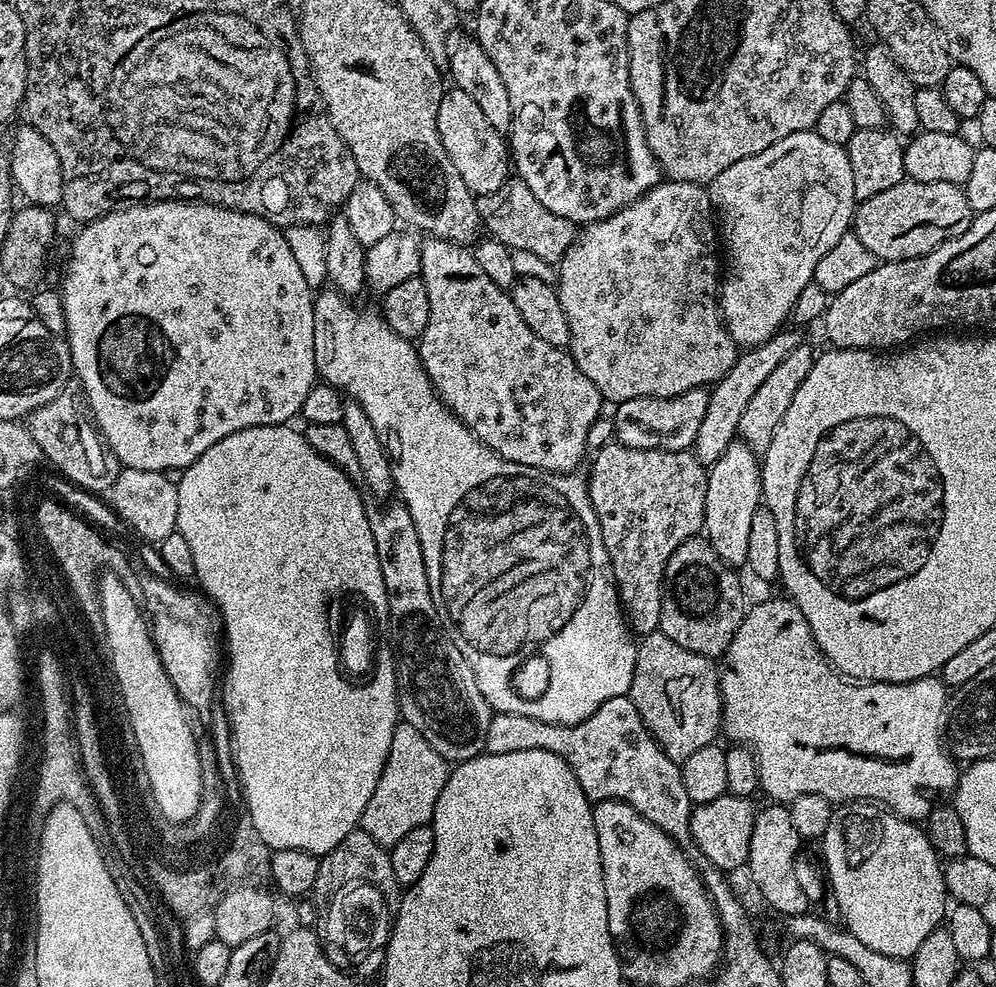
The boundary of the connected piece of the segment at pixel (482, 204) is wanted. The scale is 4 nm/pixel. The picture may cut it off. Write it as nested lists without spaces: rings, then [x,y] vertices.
[[[518,178],[506,179],[494,193],[476,196],[476,209],[483,231],[491,239],[502,242],[512,250],[526,250],[530,254],[538,254],[538,258],[546,258],[546,262],[553,265],[562,259],[578,231],[577,225],[546,210],[546,206],[542,206],[542,202],[534,198],[530,186],[526,186],[526,182]]]

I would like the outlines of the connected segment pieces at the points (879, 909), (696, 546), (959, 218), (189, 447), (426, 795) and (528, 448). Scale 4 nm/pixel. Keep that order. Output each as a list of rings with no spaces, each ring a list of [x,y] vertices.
[[[844,802],[833,811],[829,825],[822,837],[822,844],[824,844],[824,860],[822,856],[822,864],[826,869],[826,880],[828,876],[829,882],[832,883],[830,895],[838,902],[843,927],[850,934],[854,934],[854,938],[858,938],[858,942],[863,942],[864,945],[870,946],[870,950],[878,950],[878,954],[890,954],[894,958],[908,960],[918,950],[918,946],[922,946],[923,940],[926,939],[926,934],[930,934],[934,929],[941,927],[945,923],[946,909],[949,907],[950,897],[948,887],[944,884],[942,860],[935,847],[928,840],[925,829],[919,823],[903,820],[896,813],[889,812],[872,802]]]
[[[703,535],[682,541],[678,550],[670,554],[670,562],[666,562],[659,631],[664,632],[670,642],[678,642],[678,646],[686,646],[686,650],[694,654],[723,657],[746,611],[744,592],[736,572],[735,567],[718,558],[714,546]]]
[[[907,178],[898,182],[898,186],[890,186],[890,190],[882,190],[882,194],[874,194],[874,198],[859,201],[858,207],[854,212],[854,231],[858,238],[862,238],[862,246],[866,246],[866,250],[870,250],[870,254],[874,254],[880,262],[909,260],[930,254],[930,250],[942,246],[947,240],[966,234],[974,215],[961,185],[950,182],[918,182]]]
[[[154,200],[116,206],[105,216],[87,221],[81,228],[84,229],[72,244],[64,285],[58,288],[66,314],[64,336],[68,341],[72,371],[88,400],[88,411],[107,451],[115,459],[117,456],[123,467],[162,473],[171,468],[185,469],[206,454],[214,442],[222,442],[222,438],[238,430],[286,424],[300,416],[306,394],[310,394],[318,382],[314,362],[314,289],[307,284],[281,229],[263,216],[186,200]]]
[[[397,723],[386,766],[378,778],[378,786],[374,786],[374,794],[370,794],[370,802],[366,802],[359,827],[370,834],[374,842],[391,850],[405,834],[410,834],[410,830],[418,830],[418,826],[431,821],[438,794],[442,794],[442,786],[446,786],[449,771],[449,761],[438,754],[438,750],[434,750],[434,746],[414,730],[414,726]]]
[[[428,238],[420,245],[420,277],[426,282],[426,294],[430,294],[430,322],[426,322],[426,330],[420,335],[418,347],[420,347],[419,367],[430,378],[430,382],[436,388],[436,393],[444,401],[445,406],[455,414],[478,437],[481,442],[496,452],[502,458],[510,462],[518,462],[522,466],[534,466],[547,472],[570,472],[577,466],[576,463],[584,456],[584,447],[588,444],[588,435],[600,416],[600,404],[602,397],[598,386],[578,370],[578,366],[572,361],[571,355],[565,349],[558,346],[550,346],[550,342],[542,342],[526,322],[522,322],[522,314],[514,307],[511,295],[505,289],[499,288],[478,266],[475,255],[467,247],[451,244],[449,240],[437,240]]]

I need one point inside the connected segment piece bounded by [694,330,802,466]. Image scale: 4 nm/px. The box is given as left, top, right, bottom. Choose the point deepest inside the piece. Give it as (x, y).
(726, 400)

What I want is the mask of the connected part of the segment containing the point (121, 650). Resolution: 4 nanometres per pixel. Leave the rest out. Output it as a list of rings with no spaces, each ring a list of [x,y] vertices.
[[[111,570],[105,571],[98,580],[100,624],[104,628],[102,636],[106,648],[108,644],[106,656],[110,661],[110,672],[116,688],[126,694],[125,712],[133,728],[137,748],[148,751],[142,758],[142,764],[154,770],[150,774],[150,783],[157,809],[170,823],[182,825],[194,818],[204,793],[197,740],[191,734],[193,721],[188,718],[185,701],[174,690],[158,658],[137,593],[120,580],[123,579]]]

